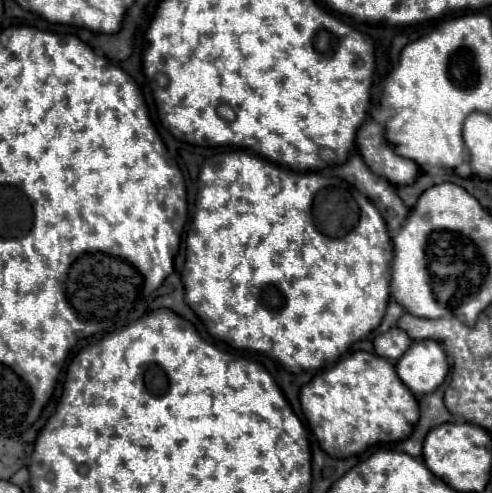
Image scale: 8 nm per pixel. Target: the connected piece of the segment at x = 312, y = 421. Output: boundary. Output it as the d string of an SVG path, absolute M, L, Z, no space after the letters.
M354 352L320 372L300 390L302 412L324 452L350 456L378 444L406 440L418 422L418 402L400 382L394 364L370 352Z

